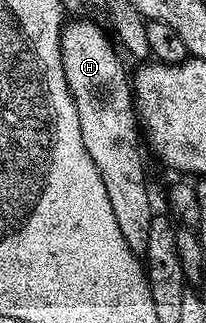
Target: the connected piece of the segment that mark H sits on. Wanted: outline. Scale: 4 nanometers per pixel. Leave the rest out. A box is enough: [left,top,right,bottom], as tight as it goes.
[61,20,155,256]

